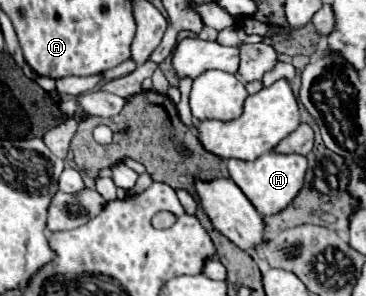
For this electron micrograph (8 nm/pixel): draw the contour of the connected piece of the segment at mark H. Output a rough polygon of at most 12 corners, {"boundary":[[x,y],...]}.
{"boundary":[[266,152],[228,160],[230,178],[262,214],[300,192],[306,158]]}

